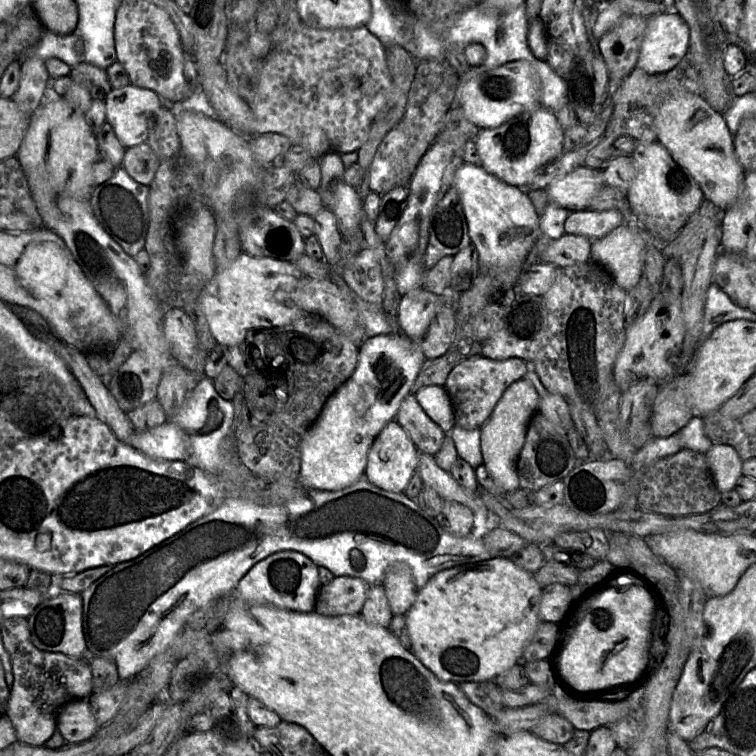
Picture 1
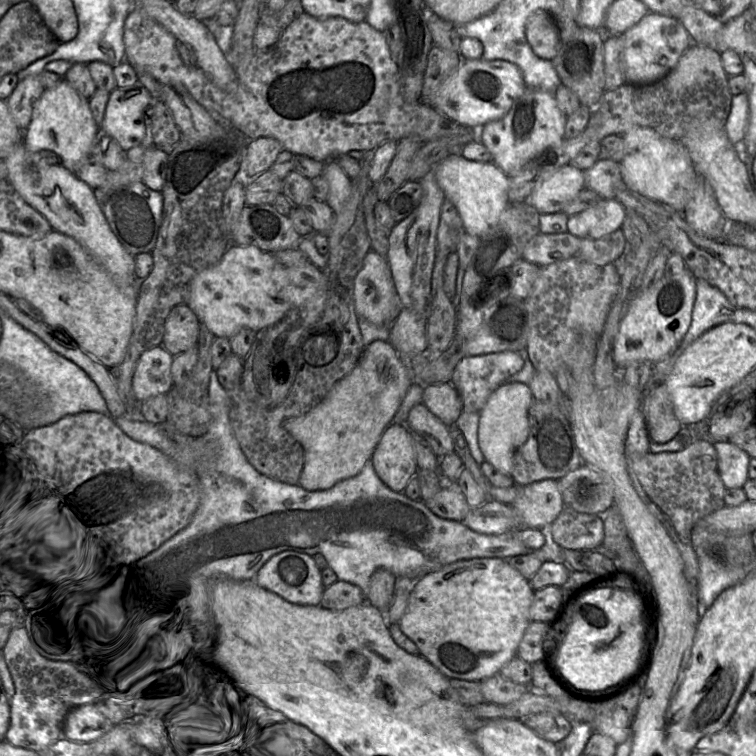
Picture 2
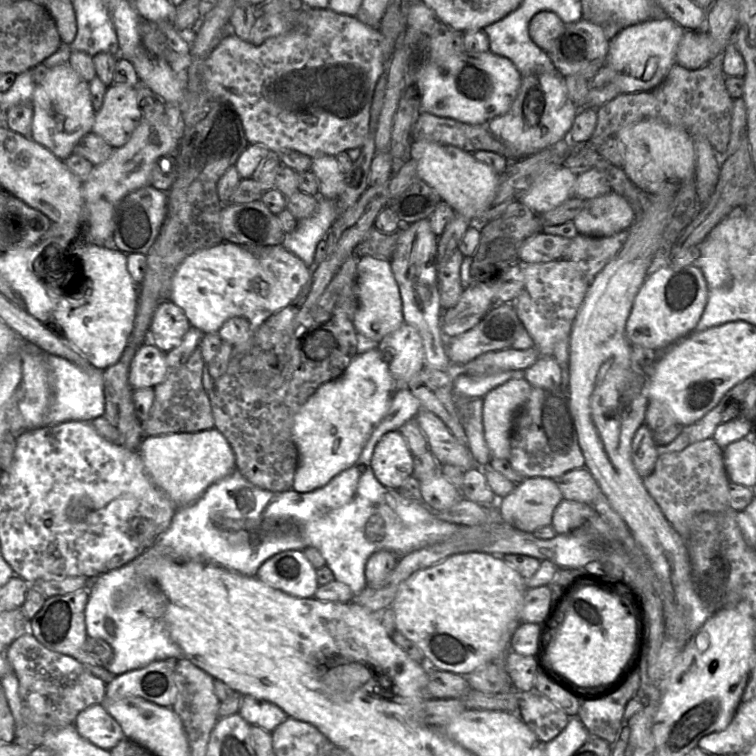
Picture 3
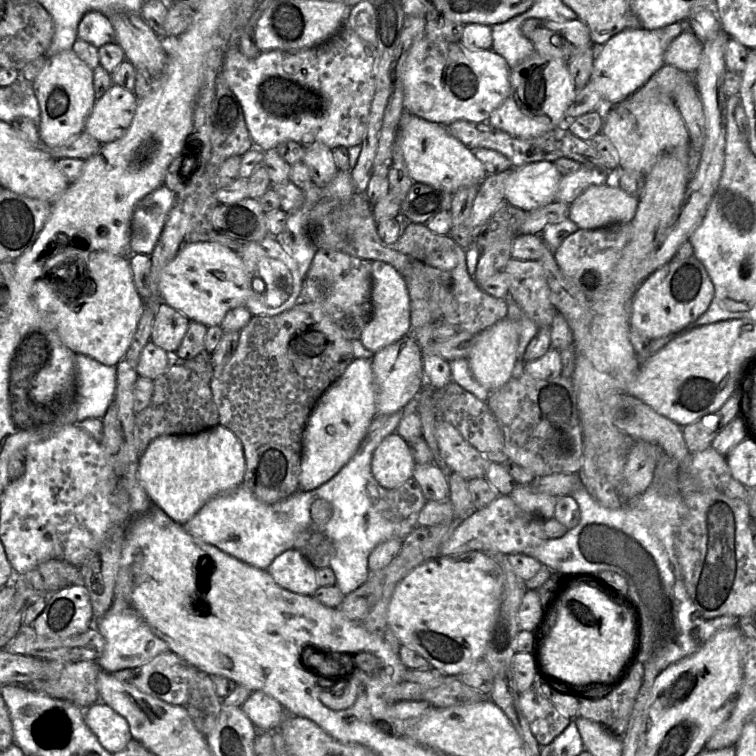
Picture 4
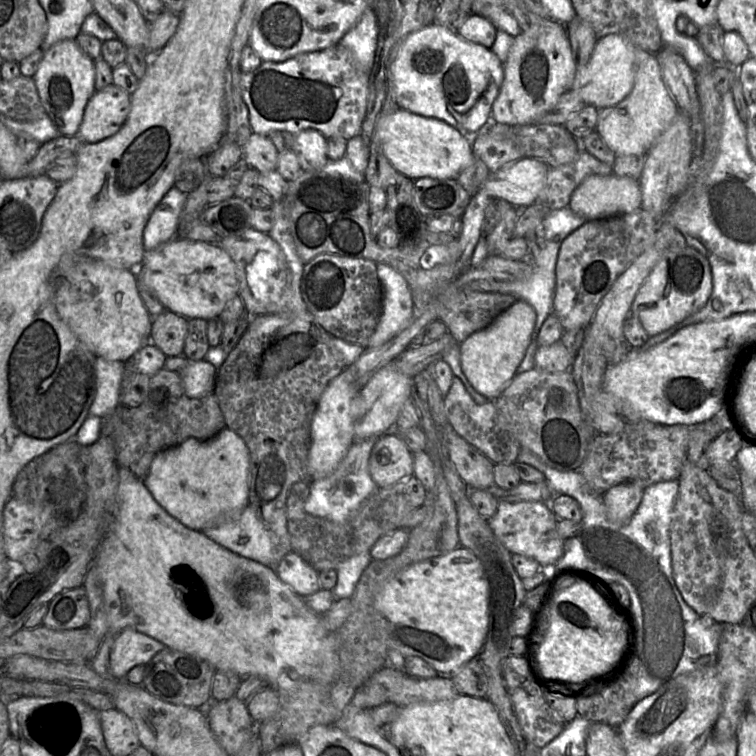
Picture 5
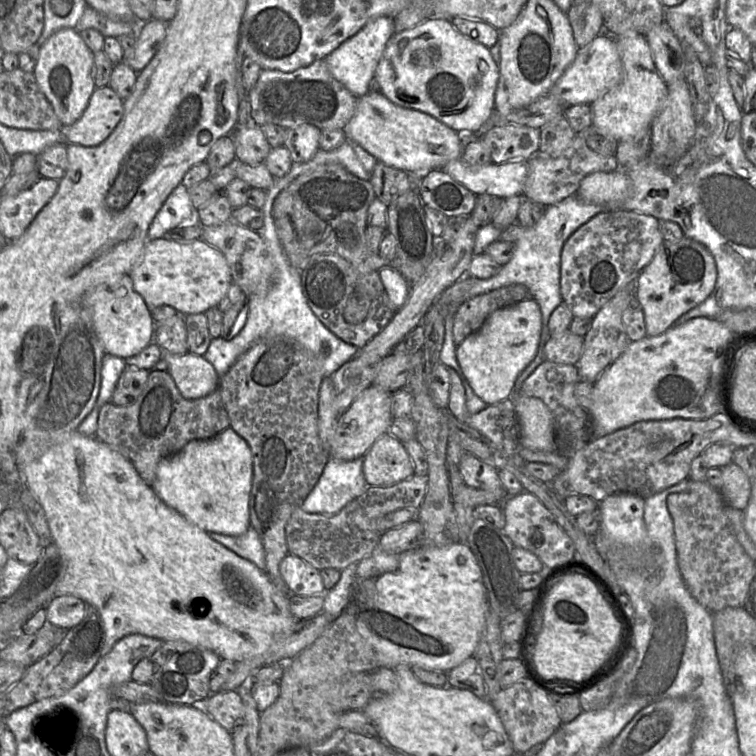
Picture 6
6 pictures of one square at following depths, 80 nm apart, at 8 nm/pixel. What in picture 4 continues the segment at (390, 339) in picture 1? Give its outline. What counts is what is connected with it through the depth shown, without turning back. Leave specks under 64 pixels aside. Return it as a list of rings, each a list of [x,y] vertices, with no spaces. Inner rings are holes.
[[[353,359],[344,373],[321,395],[306,423],[303,433],[303,450],[299,490],[310,491],[334,477],[353,457],[366,435],[372,421],[378,416],[376,388],[372,360]]]

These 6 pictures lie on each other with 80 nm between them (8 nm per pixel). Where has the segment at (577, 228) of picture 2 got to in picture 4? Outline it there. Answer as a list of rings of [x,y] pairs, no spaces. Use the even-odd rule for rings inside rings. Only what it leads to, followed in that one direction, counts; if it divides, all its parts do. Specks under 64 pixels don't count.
[[[617,185],[590,186],[570,204],[569,218],[580,229],[631,223],[638,205],[639,197],[626,193]]]

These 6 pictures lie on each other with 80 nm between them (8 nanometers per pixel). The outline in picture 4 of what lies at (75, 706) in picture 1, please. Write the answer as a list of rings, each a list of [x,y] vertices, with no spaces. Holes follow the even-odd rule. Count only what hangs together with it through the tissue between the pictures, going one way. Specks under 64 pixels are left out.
[[[101,701],[84,710],[84,721],[111,754],[123,750],[132,740],[127,720]]]

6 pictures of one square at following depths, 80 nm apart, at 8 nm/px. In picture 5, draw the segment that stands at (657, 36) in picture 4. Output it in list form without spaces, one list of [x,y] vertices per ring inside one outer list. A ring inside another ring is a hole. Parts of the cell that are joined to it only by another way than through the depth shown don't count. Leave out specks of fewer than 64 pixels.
[[[610,34],[597,39],[588,63],[577,68],[571,91],[577,93],[586,105],[597,109],[611,107],[621,102],[634,86],[635,48],[636,46],[619,34]]]

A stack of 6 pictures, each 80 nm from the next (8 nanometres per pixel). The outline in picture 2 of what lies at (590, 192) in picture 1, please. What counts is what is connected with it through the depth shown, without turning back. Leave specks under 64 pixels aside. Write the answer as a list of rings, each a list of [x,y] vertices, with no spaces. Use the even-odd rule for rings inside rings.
[[[566,165],[541,175],[525,202],[533,206],[539,214],[557,213],[584,188],[584,172]]]

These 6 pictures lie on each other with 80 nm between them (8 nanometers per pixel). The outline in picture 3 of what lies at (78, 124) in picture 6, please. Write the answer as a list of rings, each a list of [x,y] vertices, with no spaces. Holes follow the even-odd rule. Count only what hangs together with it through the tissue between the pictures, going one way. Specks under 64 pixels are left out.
[[[112,84],[106,90],[101,108],[95,112],[91,132],[118,148],[130,139],[142,117],[136,86]]]

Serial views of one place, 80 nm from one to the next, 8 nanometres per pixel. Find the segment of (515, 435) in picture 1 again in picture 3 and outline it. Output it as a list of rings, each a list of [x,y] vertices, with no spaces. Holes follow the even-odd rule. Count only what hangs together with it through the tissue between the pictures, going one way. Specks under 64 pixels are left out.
[[[523,379],[509,380],[492,390],[482,399],[484,439],[491,459],[509,459],[513,417],[531,390]]]

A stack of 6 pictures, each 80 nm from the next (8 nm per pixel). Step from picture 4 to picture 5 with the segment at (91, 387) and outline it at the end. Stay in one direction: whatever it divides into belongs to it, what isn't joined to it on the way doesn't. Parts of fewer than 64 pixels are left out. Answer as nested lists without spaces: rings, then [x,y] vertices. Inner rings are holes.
[[[96,359],[96,395],[89,415],[105,418],[120,405],[125,362]]]

